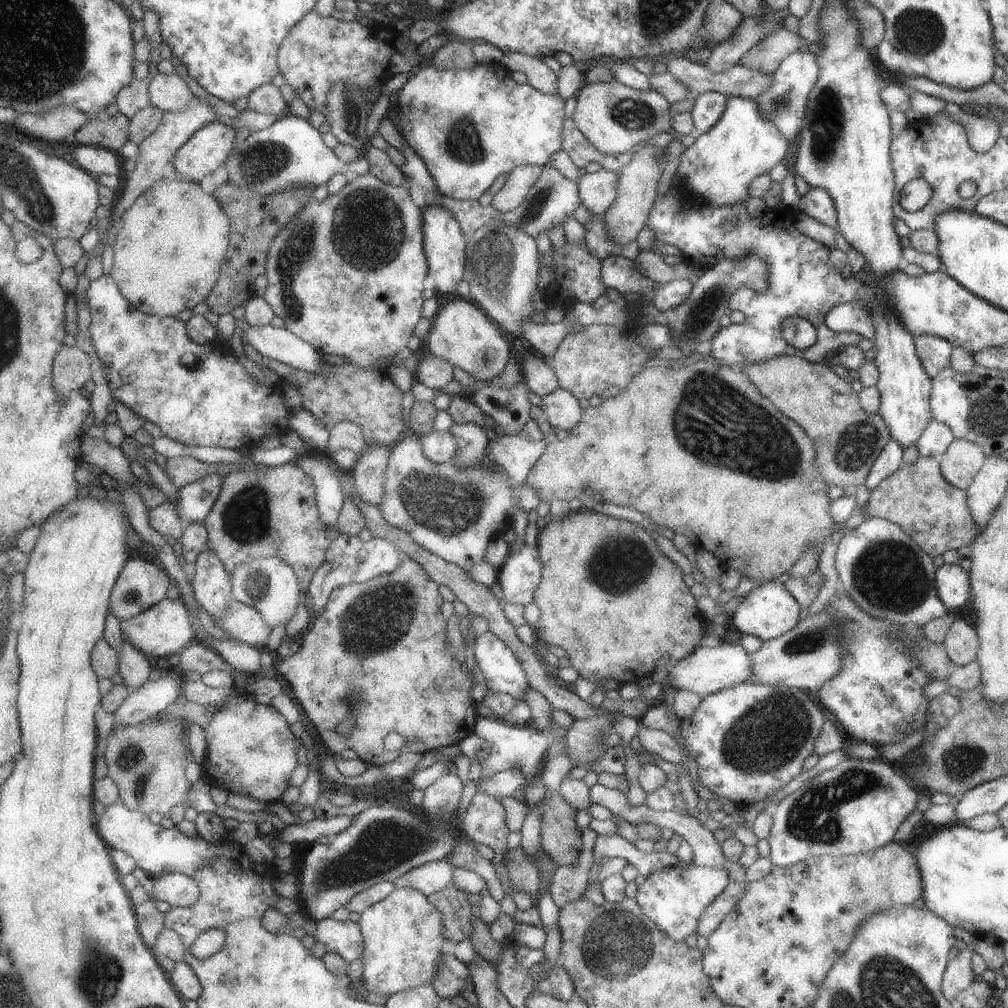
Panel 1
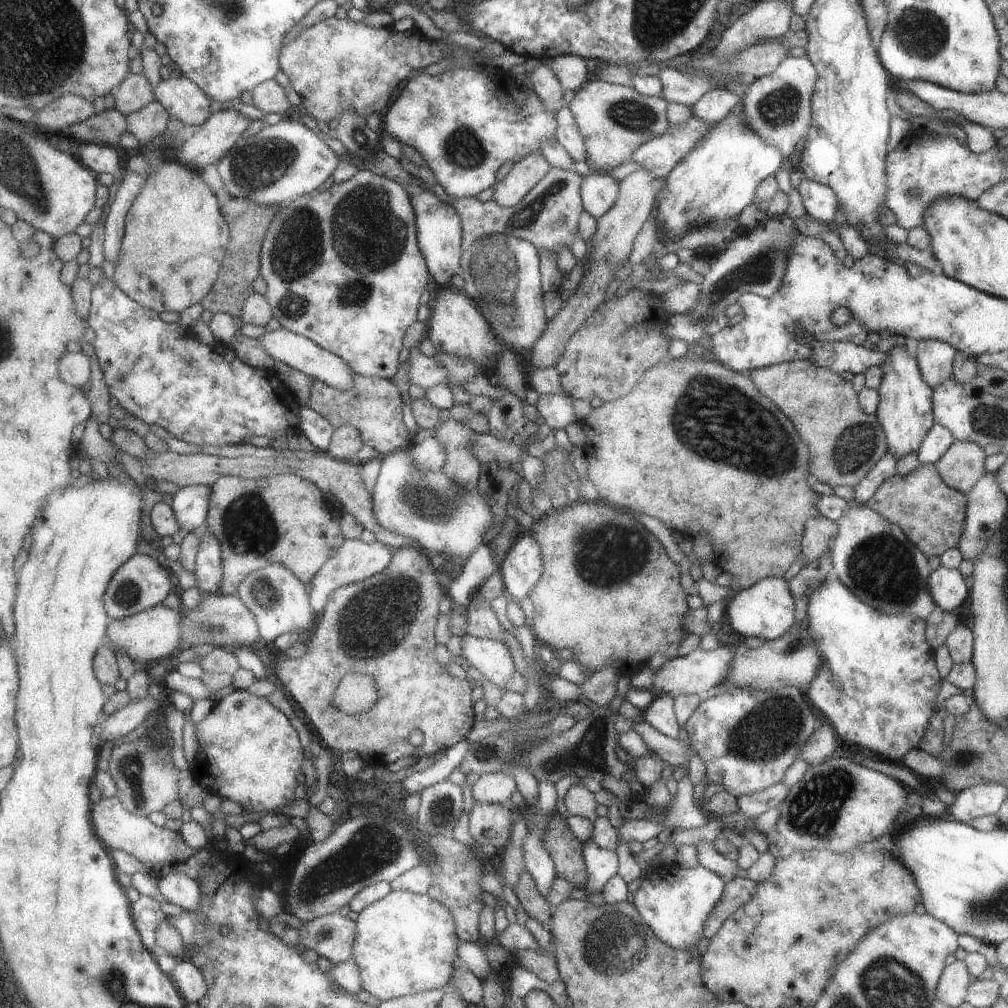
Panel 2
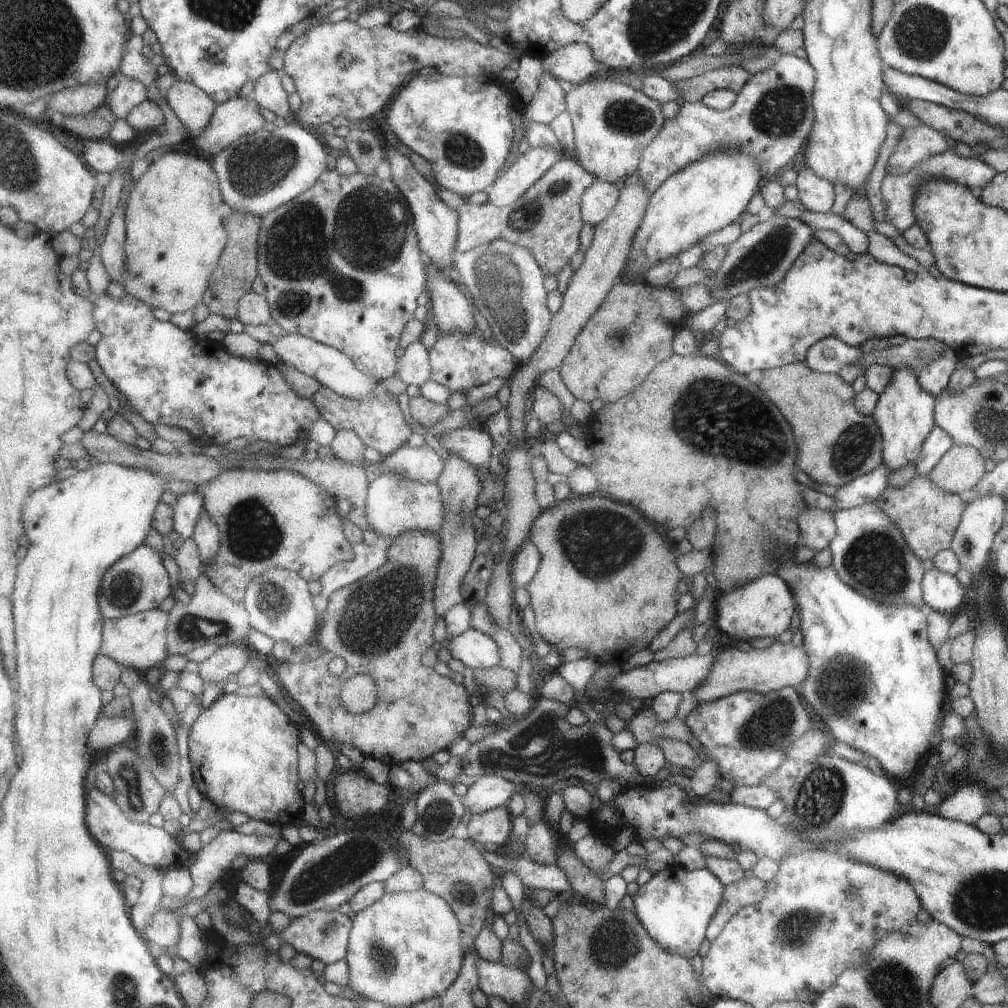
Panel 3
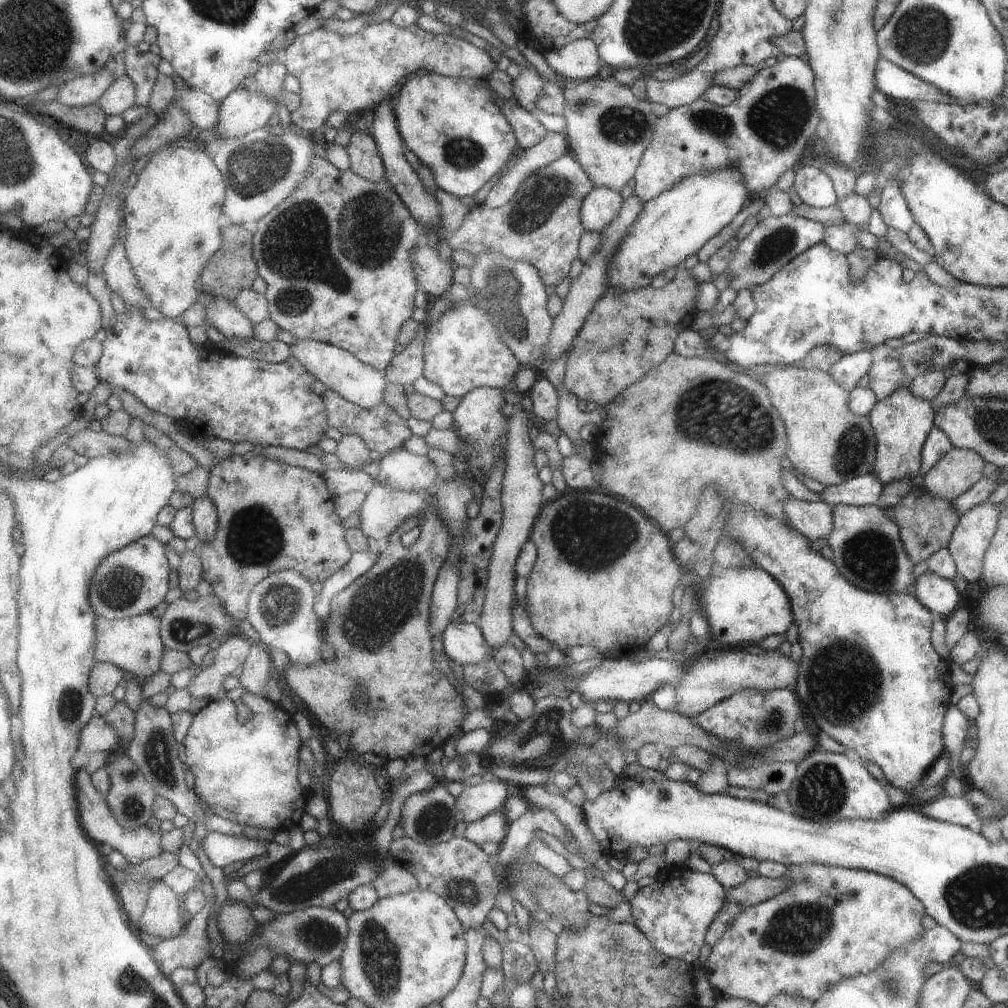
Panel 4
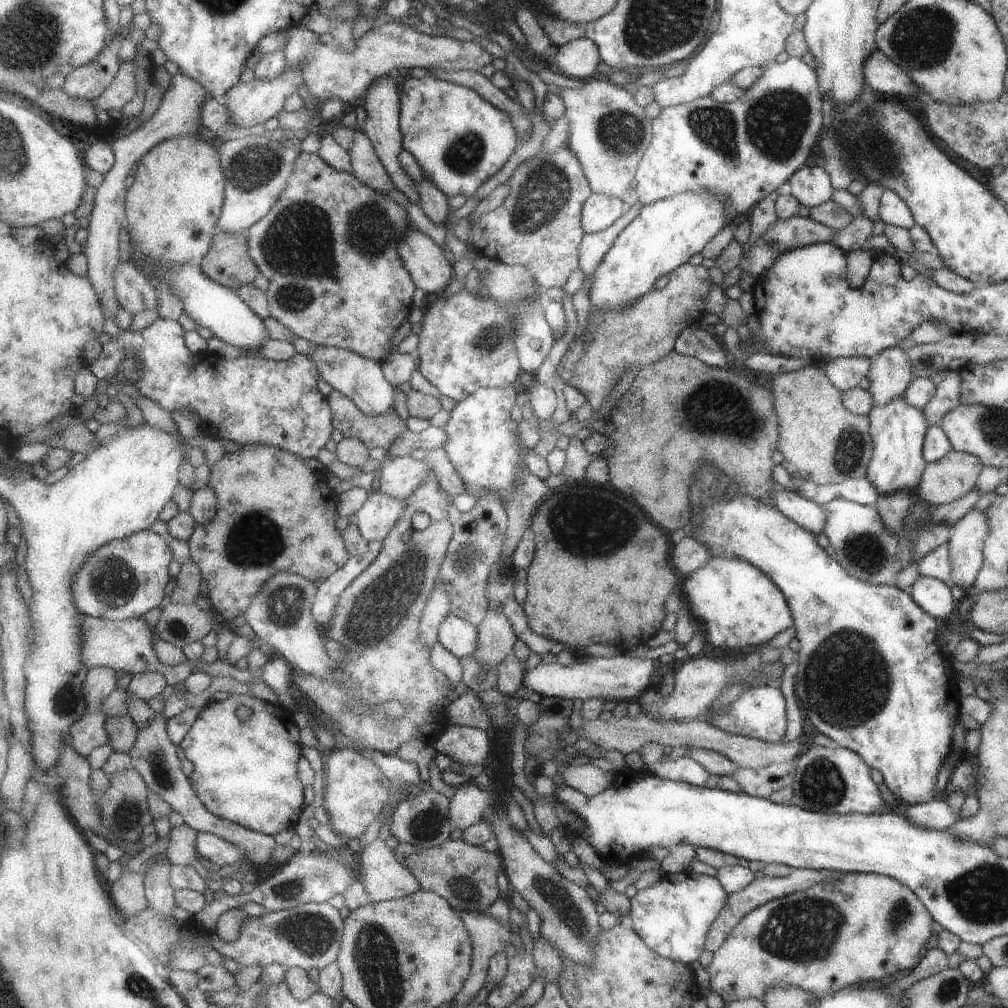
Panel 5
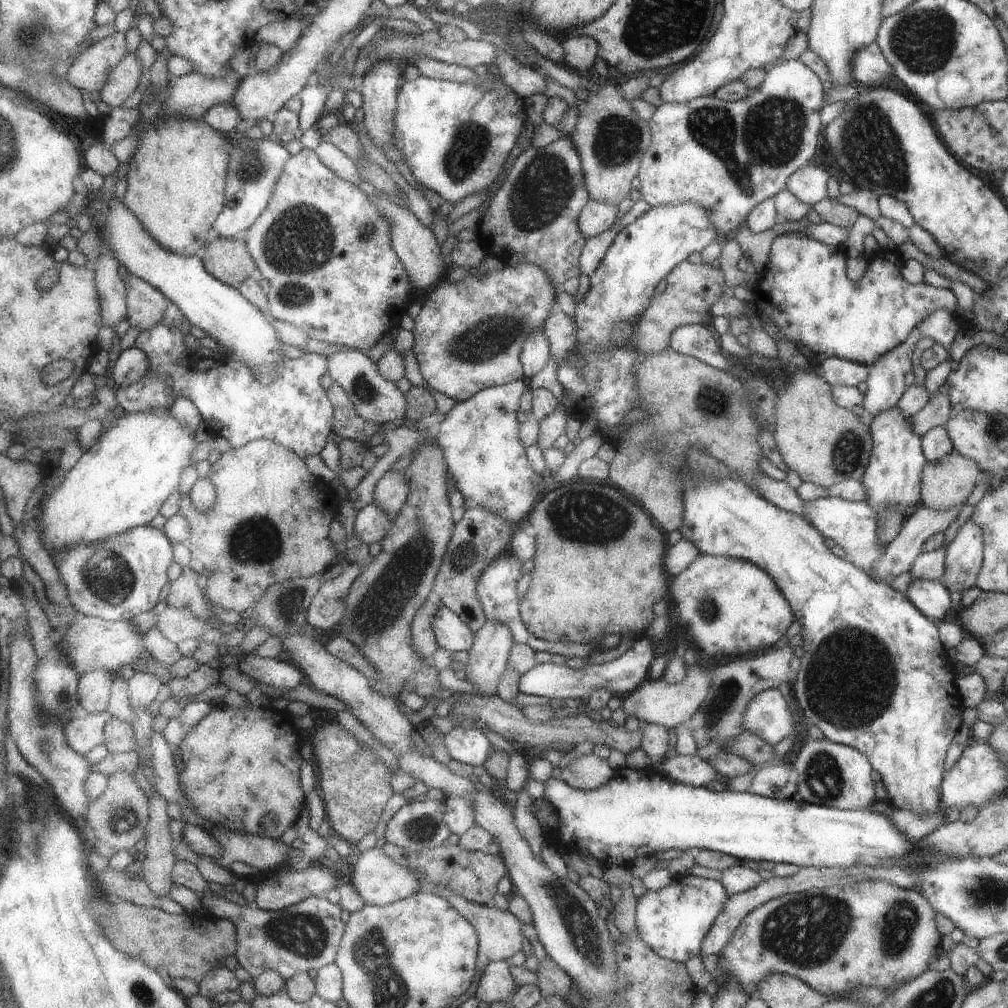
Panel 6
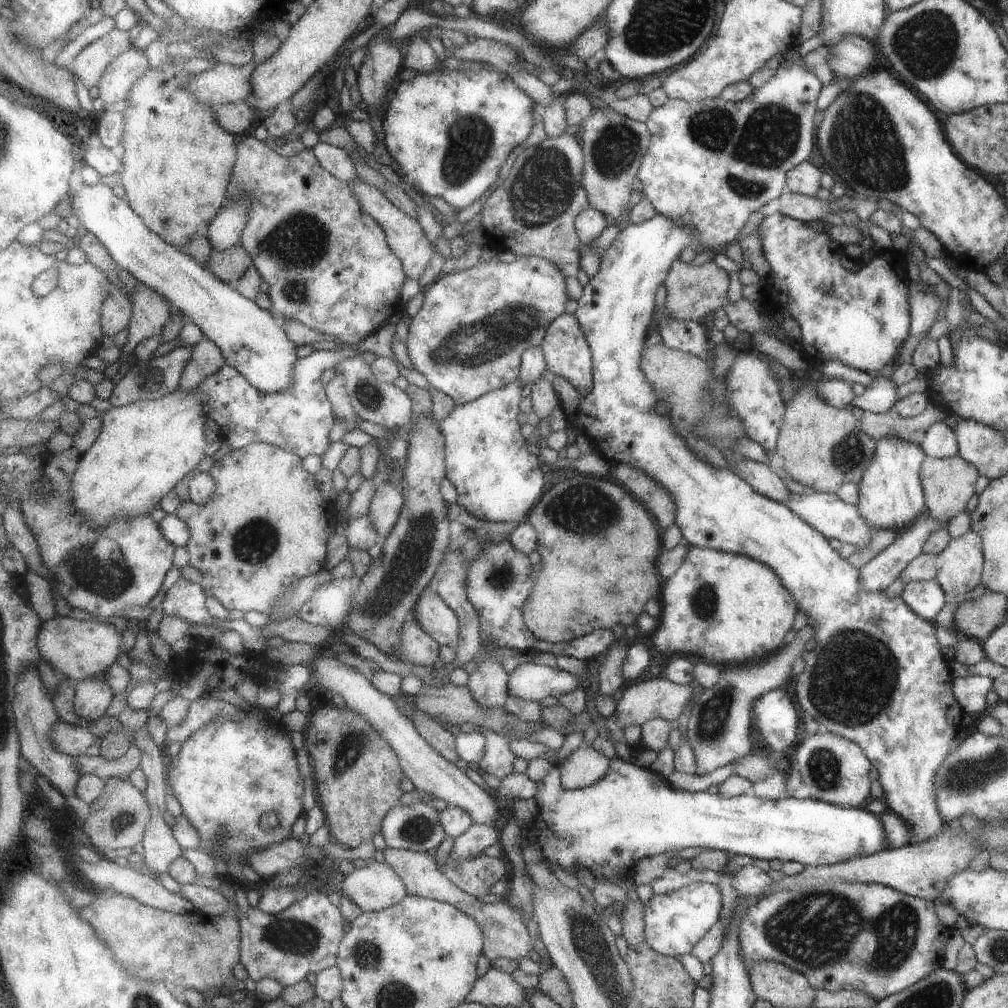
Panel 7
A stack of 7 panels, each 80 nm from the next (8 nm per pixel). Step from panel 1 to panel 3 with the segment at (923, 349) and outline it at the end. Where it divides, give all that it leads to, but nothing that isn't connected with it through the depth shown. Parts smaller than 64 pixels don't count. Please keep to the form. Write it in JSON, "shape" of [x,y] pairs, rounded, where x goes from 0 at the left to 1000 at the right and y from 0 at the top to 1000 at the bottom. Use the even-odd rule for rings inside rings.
{"shape":[[[939,345],[927,356],[923,356],[923,359],[909,371],[912,385],[926,395],[938,387],[942,371],[947,367],[946,361],[951,352]]]}

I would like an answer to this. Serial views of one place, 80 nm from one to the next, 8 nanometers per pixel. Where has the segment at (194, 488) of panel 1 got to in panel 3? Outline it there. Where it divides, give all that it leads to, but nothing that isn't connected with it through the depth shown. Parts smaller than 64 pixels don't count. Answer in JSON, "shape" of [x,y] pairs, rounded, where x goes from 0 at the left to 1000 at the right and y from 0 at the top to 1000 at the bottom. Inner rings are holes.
{"shape":[[[199,485],[184,489],[176,494],[173,502],[173,527],[184,536],[192,532],[192,526],[200,513],[202,506],[202,493]]]}

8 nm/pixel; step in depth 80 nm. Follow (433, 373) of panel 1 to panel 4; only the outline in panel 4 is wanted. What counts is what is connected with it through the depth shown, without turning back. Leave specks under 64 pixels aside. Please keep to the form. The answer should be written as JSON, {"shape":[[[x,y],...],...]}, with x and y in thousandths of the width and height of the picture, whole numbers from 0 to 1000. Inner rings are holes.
{"shape":[[[416,329],[416,335],[408,339],[404,345],[388,356],[383,365],[385,379],[390,381],[410,381],[415,375],[421,373],[421,335]]]}

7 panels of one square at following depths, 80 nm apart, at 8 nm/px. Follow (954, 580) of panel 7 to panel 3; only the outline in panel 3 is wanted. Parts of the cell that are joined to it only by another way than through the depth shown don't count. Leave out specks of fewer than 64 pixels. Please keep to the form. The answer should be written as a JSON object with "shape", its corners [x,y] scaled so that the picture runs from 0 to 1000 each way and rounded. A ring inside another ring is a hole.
{"shape":[[[972,491],[967,496],[960,498],[952,510],[940,544],[947,549],[952,563],[962,567],[965,572],[971,571],[977,565],[982,542],[987,529],[993,522],[998,498],[999,495],[995,496],[993,492]]]}

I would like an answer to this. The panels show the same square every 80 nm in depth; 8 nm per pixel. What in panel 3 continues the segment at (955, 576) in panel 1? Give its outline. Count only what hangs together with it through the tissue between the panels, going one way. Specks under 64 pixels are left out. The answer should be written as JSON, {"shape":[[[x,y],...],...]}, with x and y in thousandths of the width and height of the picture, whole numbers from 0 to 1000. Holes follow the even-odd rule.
{"shape":[[[928,563],[918,566],[913,575],[914,593],[922,605],[946,610],[953,593],[955,582],[947,574],[947,570],[934,567]]]}

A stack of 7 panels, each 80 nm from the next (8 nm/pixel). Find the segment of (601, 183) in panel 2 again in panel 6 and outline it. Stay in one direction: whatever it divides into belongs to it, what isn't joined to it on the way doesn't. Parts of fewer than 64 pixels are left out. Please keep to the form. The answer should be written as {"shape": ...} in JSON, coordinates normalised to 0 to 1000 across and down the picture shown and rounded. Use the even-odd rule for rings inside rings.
{"shape":[[[586,197],[574,215],[576,230],[581,237],[601,231],[614,216],[614,208],[604,201]]]}

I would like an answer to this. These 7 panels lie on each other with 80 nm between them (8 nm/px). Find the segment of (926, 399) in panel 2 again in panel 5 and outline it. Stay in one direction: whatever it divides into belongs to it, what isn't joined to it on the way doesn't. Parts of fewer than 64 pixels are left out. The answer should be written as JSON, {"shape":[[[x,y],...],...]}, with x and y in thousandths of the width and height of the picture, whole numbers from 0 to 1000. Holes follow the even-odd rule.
{"shape":[[[894,393],[879,402],[862,406],[859,412],[865,437],[865,449],[859,462],[858,474],[865,478],[871,492],[888,487],[900,487],[907,491],[919,461],[913,445],[920,425],[915,407],[902,403]]]}

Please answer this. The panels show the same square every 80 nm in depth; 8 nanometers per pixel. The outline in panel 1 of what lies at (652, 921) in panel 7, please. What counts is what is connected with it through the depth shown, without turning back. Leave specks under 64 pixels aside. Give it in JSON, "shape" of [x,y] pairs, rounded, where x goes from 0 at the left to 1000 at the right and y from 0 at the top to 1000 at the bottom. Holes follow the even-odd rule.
{"shape":[[[688,858],[681,862],[677,859],[664,859],[660,863],[655,863],[645,867],[637,877],[634,878],[630,891],[637,899],[640,907],[652,917],[657,924],[660,924],[667,932],[679,934],[682,929],[691,927],[693,914],[696,913],[697,906],[701,900],[709,895],[709,892],[724,878],[723,865],[721,862],[710,862],[707,860],[696,860]]]}

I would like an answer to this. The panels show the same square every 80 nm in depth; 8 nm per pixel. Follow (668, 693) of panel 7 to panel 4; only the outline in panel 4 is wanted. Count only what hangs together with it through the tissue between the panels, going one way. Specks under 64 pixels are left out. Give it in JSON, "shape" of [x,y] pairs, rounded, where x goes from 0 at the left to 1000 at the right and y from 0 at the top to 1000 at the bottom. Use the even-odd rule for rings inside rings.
{"shape":[[[725,643],[712,647],[708,652],[695,650],[688,654],[678,675],[670,681],[673,688],[672,707],[689,711],[737,684],[762,686],[783,682],[791,669],[792,657],[786,657],[771,645],[760,645],[759,649],[745,649],[737,646],[737,643]]]}

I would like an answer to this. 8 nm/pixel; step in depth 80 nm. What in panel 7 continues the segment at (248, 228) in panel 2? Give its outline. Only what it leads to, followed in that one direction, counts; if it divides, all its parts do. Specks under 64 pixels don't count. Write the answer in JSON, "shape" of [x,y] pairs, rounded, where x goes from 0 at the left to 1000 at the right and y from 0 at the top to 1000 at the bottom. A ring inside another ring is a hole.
{"shape":[[[239,242],[222,249],[211,247],[205,261],[208,269],[224,281],[234,282],[248,264],[252,264],[249,252]]]}

